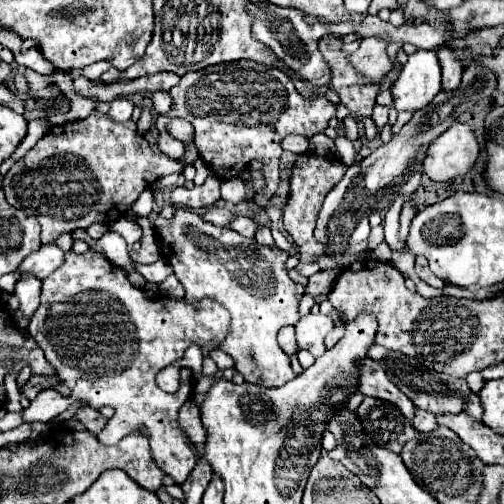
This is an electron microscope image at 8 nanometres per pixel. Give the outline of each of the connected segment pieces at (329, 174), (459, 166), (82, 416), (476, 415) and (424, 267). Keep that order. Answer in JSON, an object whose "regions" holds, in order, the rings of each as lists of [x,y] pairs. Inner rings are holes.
{"regions":[[[[303,153],[303,155],[299,155],[299,159],[293,165],[289,201],[283,209],[283,225],[289,231],[289,235],[293,237],[295,245],[299,247],[301,261],[305,261],[305,263],[309,263],[317,255],[325,253],[325,247],[313,239],[313,229],[315,229],[317,213],[323,205],[323,199],[341,181],[343,175],[345,175],[345,165],[339,159],[331,159],[331,157],[315,157],[315,155]]],[[[455,121],[429,147],[423,161],[423,171],[433,181],[451,181],[465,175],[479,157],[479,141],[469,123]]],[[[81,407],[81,409],[77,409],[75,417],[87,427],[87,431],[91,431],[91,433],[95,433],[95,435],[103,429],[103,425],[105,425],[105,421],[107,421],[99,411],[89,409],[89,407]]],[[[471,395],[469,397],[469,403],[467,403],[467,415],[471,415],[475,421],[481,423],[481,417],[483,417],[483,407],[481,407],[481,401],[479,401],[479,395]]],[[[415,257],[415,271],[417,271],[417,275],[425,281],[425,283],[429,283],[429,285],[433,285],[433,287],[439,287],[439,289],[443,289],[445,287],[445,281],[443,279],[439,279],[437,275],[433,275],[433,271],[429,269],[429,263],[425,261],[425,257]]]]}

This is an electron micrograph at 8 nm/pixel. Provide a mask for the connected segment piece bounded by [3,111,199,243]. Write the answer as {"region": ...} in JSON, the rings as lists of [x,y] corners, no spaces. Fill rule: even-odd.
{"region":[[[93,111],[87,119],[57,125],[7,171],[3,177],[5,197],[9,205],[43,221],[41,243],[53,243],[61,233],[71,233],[79,227],[87,229],[93,223],[109,225],[125,215],[147,185],[163,175],[183,171],[185,161],[193,163],[197,159],[194,129],[189,122],[173,118],[167,130],[175,139],[189,142],[185,159],[175,161],[165,153],[155,153],[153,145],[137,135],[133,119],[113,123],[103,113]]]}

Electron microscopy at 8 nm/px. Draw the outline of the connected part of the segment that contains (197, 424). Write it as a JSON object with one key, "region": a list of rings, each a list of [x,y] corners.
{"region":[[[189,399],[181,409],[179,409],[179,427],[187,433],[187,437],[195,443],[199,455],[201,455],[201,445],[205,441],[205,429],[201,425],[201,417],[197,413],[197,403]]]}

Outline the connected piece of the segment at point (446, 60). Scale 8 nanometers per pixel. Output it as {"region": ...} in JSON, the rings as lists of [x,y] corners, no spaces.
{"region":[[[439,49],[439,61],[441,61],[441,69],[443,69],[443,89],[445,91],[453,91],[459,87],[461,83],[461,61],[457,61],[457,57],[453,57],[453,53],[449,53],[449,49]]]}

